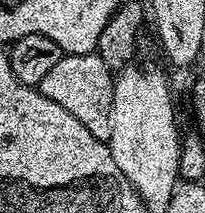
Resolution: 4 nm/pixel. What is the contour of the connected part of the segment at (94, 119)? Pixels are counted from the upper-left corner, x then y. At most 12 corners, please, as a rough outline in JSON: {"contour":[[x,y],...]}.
{"contour":[[65,54],[39,90],[95,138],[112,136],[114,69]]}

